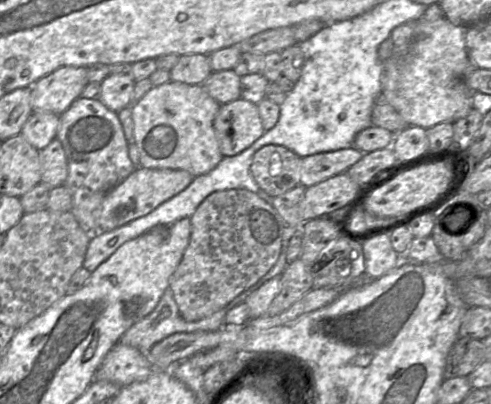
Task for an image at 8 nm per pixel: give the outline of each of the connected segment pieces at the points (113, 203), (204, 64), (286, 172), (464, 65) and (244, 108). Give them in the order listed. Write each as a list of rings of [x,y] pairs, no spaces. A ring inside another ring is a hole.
[[[137,167],[104,197],[97,219],[97,232],[107,232],[149,214],[160,204],[183,191],[195,177],[185,170]]]
[[[181,55],[178,63],[170,70],[171,81],[191,85],[202,85],[211,75],[209,55]]]
[[[269,144],[257,150],[250,172],[258,186],[271,197],[277,197],[298,184],[301,157],[281,145]]]
[[[446,17],[433,22],[420,21],[416,24],[416,38],[409,52],[398,62],[390,62],[390,57],[383,62],[381,93],[409,126],[429,129],[443,122],[454,123],[467,116],[474,108],[474,92],[466,85],[466,73],[468,72],[470,72],[470,59],[465,41],[465,27],[453,24]]]
[[[243,98],[221,105],[213,126],[224,157],[241,153],[265,132],[258,105]]]

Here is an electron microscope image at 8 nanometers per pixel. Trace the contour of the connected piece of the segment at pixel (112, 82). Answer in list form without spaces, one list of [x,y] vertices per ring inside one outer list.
[[[129,74],[108,75],[101,82],[99,100],[110,110],[119,112],[131,106],[135,80]]]

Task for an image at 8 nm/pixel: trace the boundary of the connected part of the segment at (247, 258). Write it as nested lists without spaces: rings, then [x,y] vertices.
[[[246,189],[211,193],[190,220],[189,244],[169,279],[179,313],[187,322],[211,316],[264,276],[278,260],[286,226],[271,204]]]

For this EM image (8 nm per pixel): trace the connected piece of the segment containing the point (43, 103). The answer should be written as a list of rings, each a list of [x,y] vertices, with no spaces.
[[[62,66],[40,78],[31,89],[33,111],[64,113],[74,100],[81,97],[88,83],[88,67]]]

